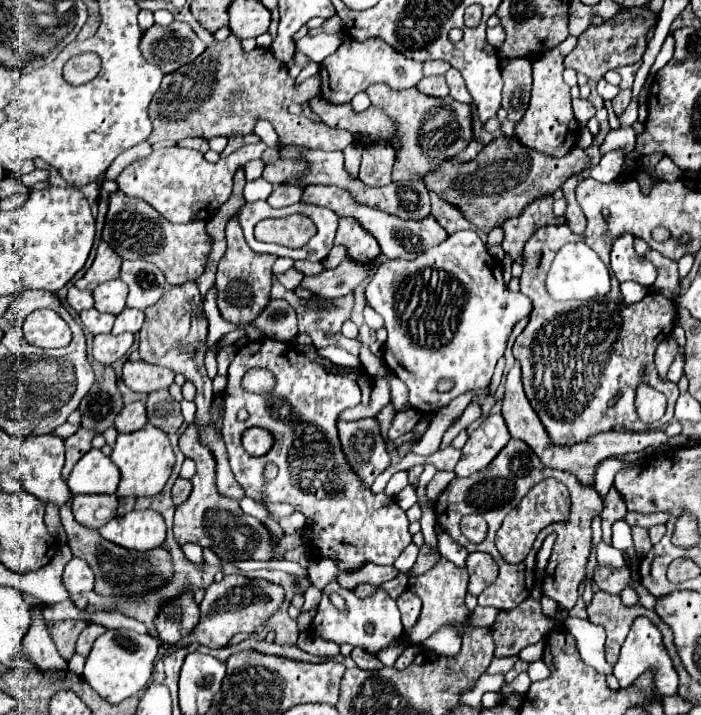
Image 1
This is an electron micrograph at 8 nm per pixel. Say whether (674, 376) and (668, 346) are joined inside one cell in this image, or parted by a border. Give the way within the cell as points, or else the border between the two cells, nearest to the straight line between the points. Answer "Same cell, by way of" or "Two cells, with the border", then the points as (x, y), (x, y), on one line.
Two cells, with the border (666, 379), (670, 366), (672, 365), (674, 359), (676, 358), (676, 355), (681, 351)

